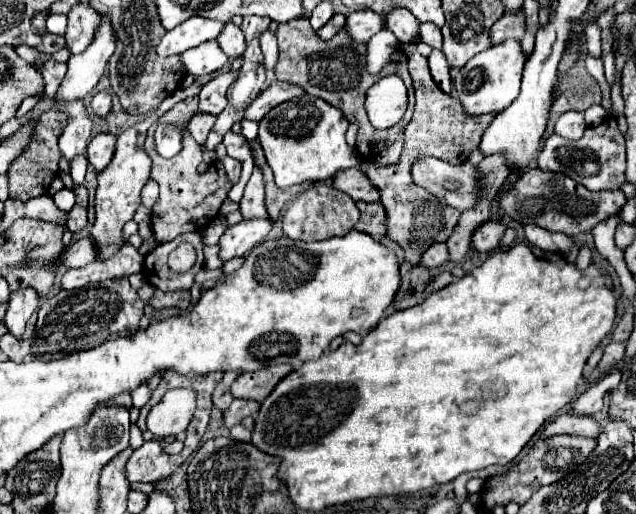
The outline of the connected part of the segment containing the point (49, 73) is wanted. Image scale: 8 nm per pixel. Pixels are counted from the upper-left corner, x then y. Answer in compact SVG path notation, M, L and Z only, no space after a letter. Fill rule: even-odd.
M47 59L41 67L39 67L43 81L45 81L45 95L47 97L55 97L65 73L67 73L67 63L59 63L55 59Z

